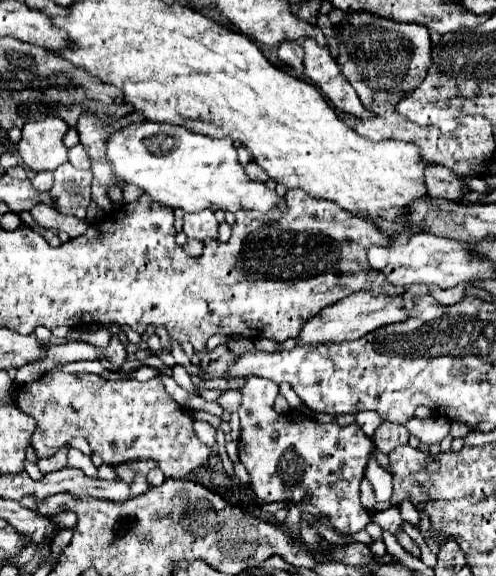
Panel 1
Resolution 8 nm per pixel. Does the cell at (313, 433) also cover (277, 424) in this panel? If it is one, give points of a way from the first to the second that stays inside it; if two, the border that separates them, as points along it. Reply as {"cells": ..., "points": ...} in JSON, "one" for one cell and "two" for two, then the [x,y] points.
{"cells":"one","points":[[296,427]]}

